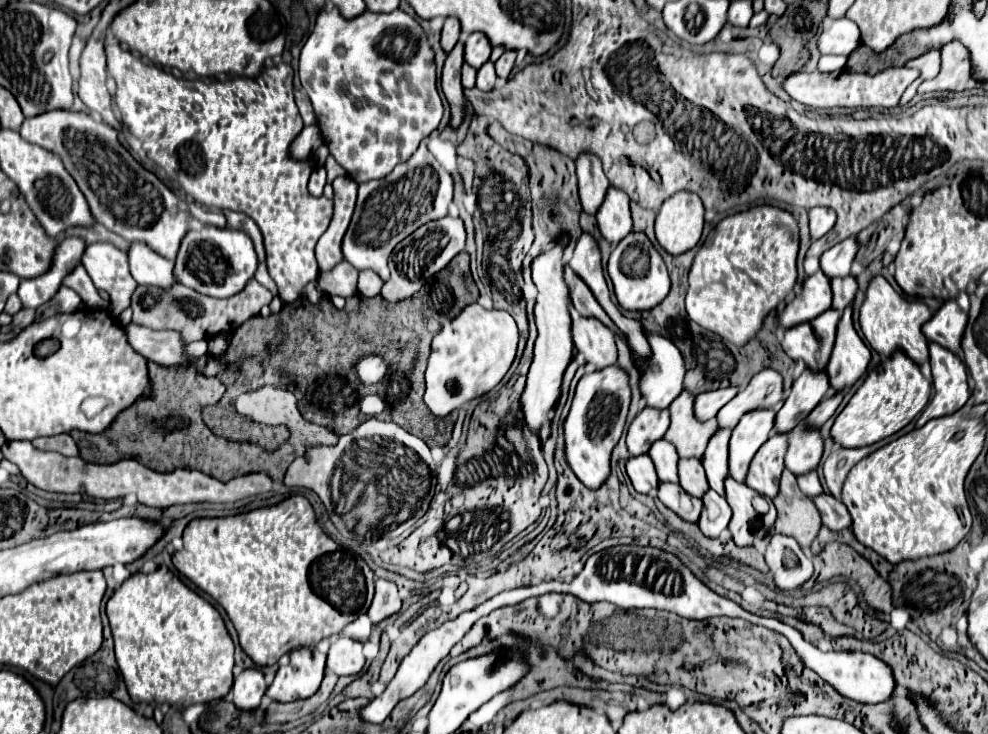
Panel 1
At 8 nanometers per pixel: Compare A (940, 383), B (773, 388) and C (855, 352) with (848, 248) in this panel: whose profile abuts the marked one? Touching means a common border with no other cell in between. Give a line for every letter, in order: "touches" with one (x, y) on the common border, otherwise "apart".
A: apart
B: apart
C: apart

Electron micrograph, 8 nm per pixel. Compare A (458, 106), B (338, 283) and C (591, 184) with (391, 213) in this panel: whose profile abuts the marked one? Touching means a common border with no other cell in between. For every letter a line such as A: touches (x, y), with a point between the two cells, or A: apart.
A: apart
B: touches (351, 265)
C: apart

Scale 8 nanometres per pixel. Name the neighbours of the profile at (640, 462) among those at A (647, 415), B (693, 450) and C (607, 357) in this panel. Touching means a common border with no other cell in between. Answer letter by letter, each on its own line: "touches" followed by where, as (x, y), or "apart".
A: touches (637, 455)
B: apart
C: apart

